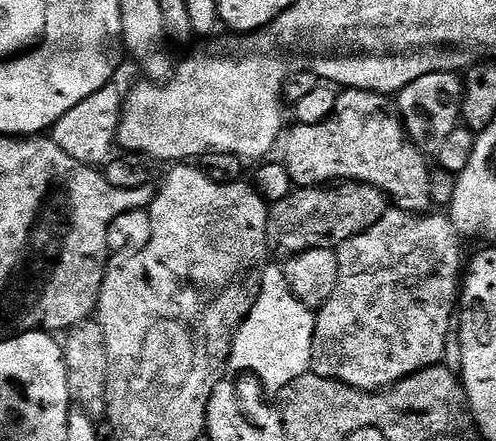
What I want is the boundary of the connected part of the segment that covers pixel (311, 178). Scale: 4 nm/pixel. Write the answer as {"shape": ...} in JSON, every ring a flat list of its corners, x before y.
{"shape":[[344,89,336,98,336,111,331,117,327,117,322,123,317,125,297,125,291,126,292,130,287,130,286,136,283,138,282,145,285,145,284,156,282,162,288,169,290,179,293,186,296,187,328,187,333,183,359,183,362,185,372,185,375,189,381,189,389,202,397,209,404,209,407,213,424,215,433,208,430,195,430,185,433,170,428,169,429,158,422,150,414,144,408,137,408,132,404,130,404,122,400,120,400,111,397,102,391,96,382,93,371,93,370,91,362,91,361,89]]}

